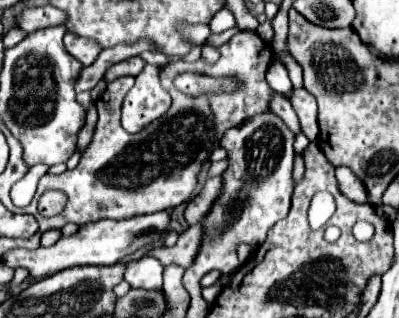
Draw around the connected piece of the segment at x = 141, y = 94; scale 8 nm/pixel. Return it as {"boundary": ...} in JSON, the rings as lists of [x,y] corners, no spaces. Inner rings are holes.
{"boundary":[[[146,65],[144,73],[136,77],[134,87],[124,99],[122,127],[128,133],[138,133],[144,125],[164,115],[170,107],[168,91],[160,85],[160,69]]]}

